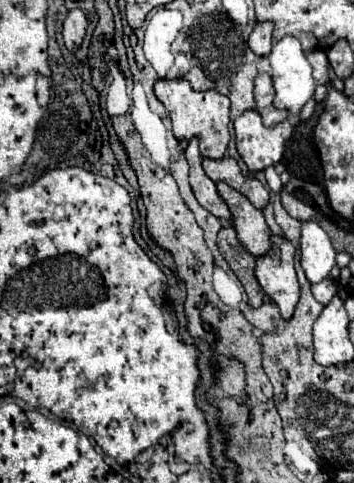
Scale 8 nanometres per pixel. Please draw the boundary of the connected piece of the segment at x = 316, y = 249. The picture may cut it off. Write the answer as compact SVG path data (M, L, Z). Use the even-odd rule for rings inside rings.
M303 222L301 230L301 268L311 284L329 276L335 266L335 248L317 222Z

